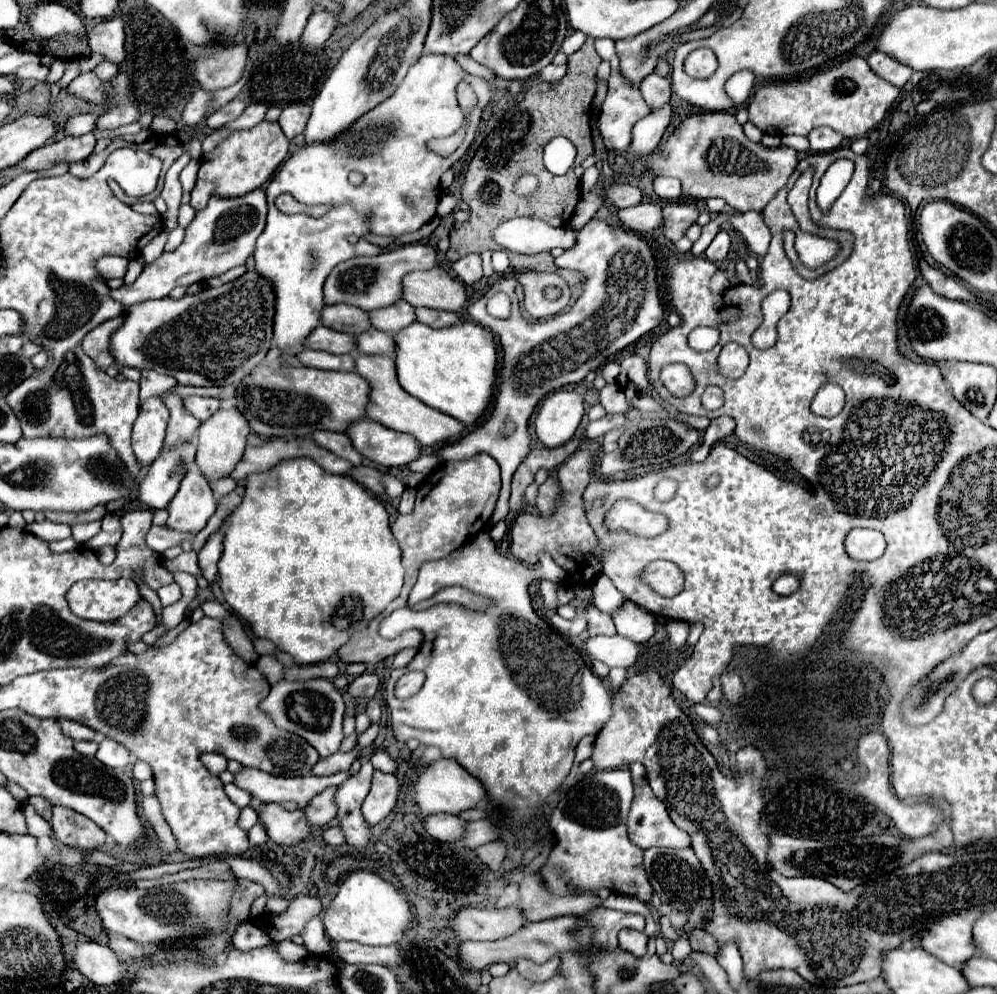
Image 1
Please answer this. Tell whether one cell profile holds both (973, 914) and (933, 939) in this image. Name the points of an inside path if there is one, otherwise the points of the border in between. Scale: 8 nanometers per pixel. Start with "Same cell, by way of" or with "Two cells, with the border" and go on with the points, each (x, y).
Same cell, by way of (953, 928)

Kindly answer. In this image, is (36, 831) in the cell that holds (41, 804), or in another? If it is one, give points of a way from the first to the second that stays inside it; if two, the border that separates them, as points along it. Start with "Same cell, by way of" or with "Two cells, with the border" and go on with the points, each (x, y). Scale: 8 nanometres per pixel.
Two cells, with the border (26, 804), (31, 804), (35, 808), (35, 811), (37, 811), (37, 813), (39, 813), (39, 815), (42, 818), (45, 818), (48, 822), (50, 822)

